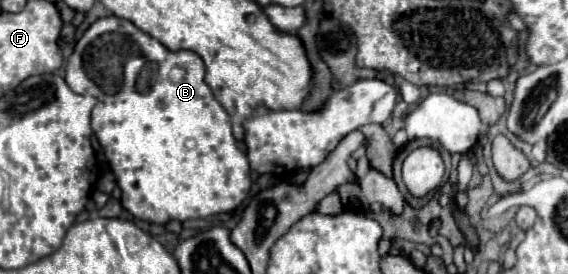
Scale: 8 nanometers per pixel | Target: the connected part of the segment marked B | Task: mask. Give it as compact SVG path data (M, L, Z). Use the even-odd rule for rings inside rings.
M107 16L101 20L105 22L105 28L97 32L99 36L95 38L101 38L97 42L101 42L105 50L99 52L99 60L95 50L91 50L91 54L87 50L87 62L83 54L71 56L67 60L65 80L71 90L97 98L97 106L91 114L91 126L99 144L103 146L117 186L123 192L121 206L135 220L145 220L151 224L167 224L171 220L185 222L191 218L207 218L239 208L249 196L253 176L247 156L239 150L239 144L231 132L229 114L215 100L211 88L205 82L205 64L201 56L185 50L169 52L159 40L139 30L129 20L117 16ZM131 58L141 62L141 70L135 74L135 78L127 78L123 72L125 62Z

